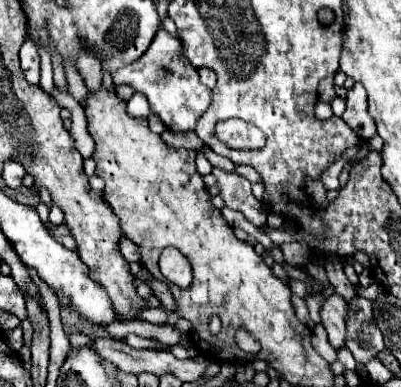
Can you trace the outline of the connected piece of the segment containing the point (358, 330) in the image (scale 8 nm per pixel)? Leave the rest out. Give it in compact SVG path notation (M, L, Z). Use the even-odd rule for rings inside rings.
M356 297L348 305L348 337L346 347L356 359L356 369L364 371L366 363L384 351L384 339L372 319L372 303L364 297Z

